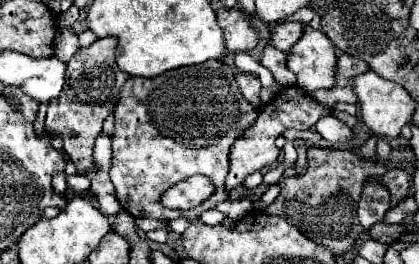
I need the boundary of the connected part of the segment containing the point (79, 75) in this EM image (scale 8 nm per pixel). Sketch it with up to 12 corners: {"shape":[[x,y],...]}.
{"shape":[[116,38],[80,48],[66,66],[46,128],[78,172],[130,78]]}

